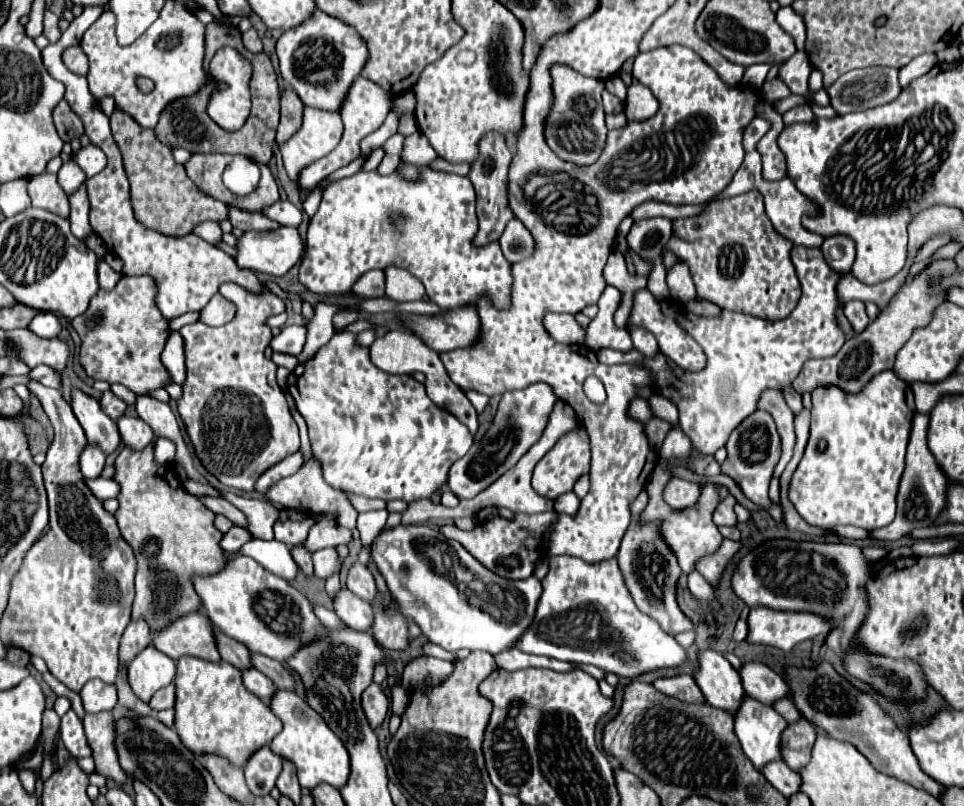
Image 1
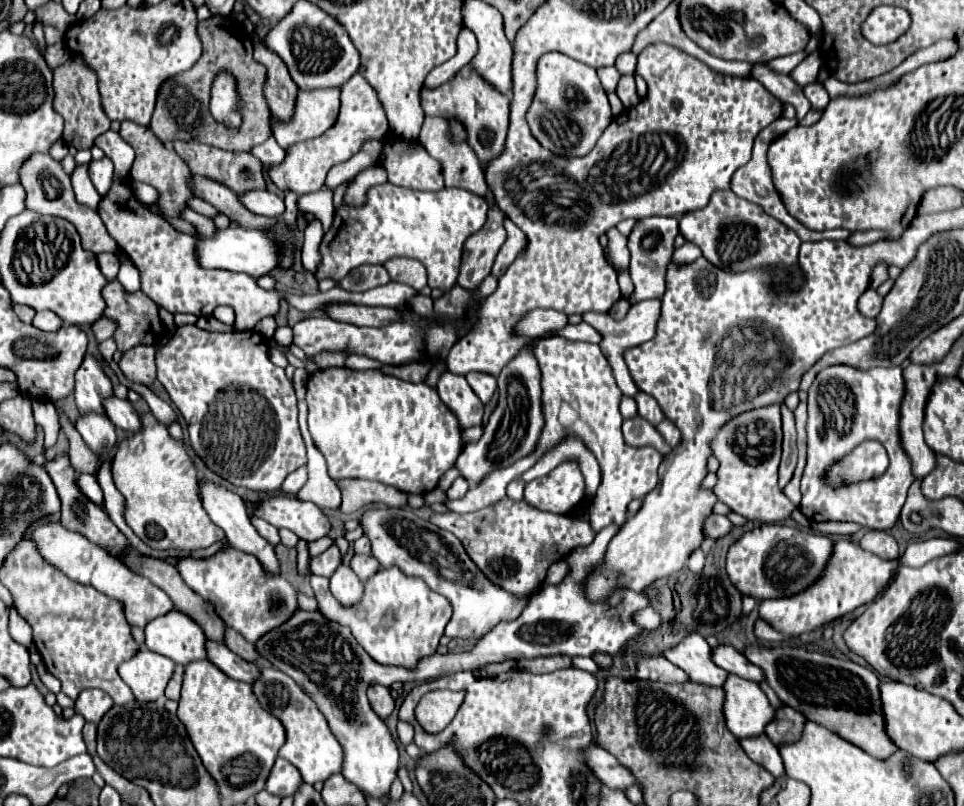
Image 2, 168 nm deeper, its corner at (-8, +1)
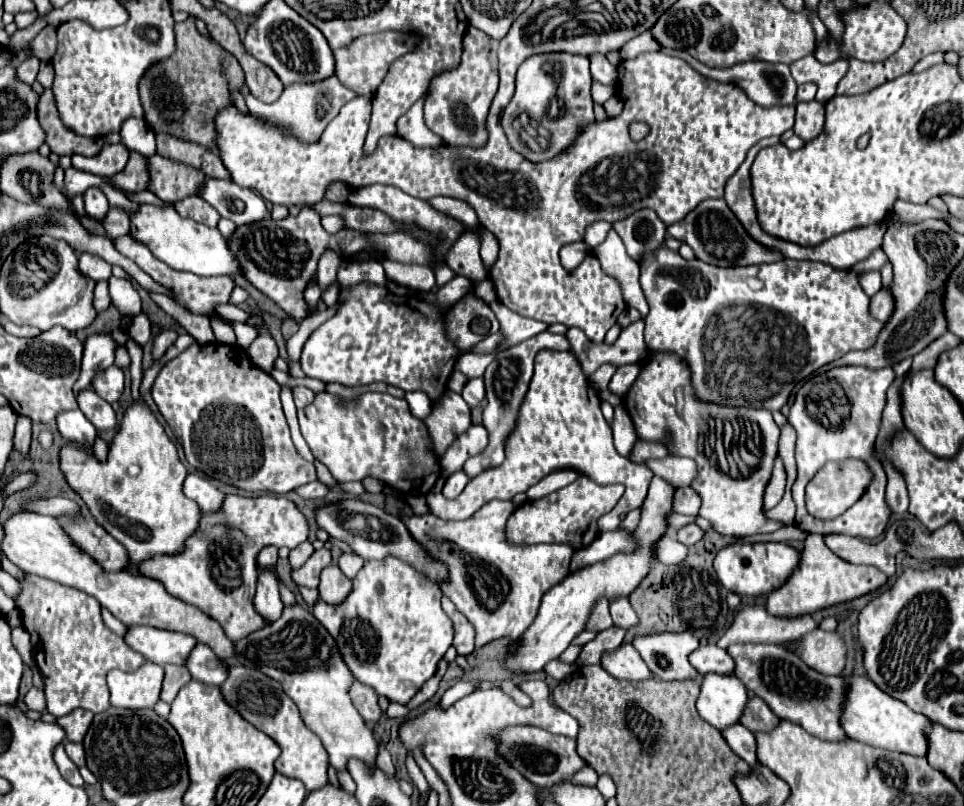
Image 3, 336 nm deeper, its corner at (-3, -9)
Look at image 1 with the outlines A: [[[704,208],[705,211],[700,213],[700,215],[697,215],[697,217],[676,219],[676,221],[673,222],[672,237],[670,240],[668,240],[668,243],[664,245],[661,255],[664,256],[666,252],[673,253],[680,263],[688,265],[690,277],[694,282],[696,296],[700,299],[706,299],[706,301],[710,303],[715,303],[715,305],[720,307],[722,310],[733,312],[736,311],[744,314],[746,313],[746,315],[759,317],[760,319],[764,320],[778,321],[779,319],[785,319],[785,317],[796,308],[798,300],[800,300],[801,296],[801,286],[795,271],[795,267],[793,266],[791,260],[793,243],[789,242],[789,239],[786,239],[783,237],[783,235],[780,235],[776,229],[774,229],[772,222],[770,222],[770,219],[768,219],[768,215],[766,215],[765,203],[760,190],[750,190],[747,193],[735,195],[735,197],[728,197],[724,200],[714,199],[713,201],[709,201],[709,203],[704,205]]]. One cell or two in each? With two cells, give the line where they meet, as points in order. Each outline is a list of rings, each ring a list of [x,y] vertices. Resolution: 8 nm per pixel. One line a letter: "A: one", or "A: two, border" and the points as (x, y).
A: one

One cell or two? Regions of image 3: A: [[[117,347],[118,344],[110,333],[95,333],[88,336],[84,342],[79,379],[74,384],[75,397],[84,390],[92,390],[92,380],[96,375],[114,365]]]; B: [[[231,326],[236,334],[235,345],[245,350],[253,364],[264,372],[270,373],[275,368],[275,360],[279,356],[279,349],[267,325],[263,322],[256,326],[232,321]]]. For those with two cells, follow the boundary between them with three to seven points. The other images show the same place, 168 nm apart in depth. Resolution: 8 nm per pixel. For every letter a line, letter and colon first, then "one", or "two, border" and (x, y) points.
A: one
B: two, border (256, 326), (259, 332), (258, 335), (250, 343), (246, 351)

